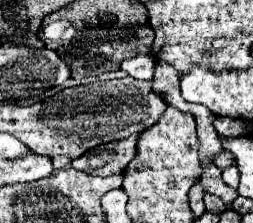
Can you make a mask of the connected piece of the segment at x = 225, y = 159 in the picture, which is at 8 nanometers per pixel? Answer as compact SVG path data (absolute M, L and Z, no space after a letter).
M222 147L222 150L216 157L214 157L214 161L216 161L216 167L220 167L220 169L226 169L226 167L232 167L236 163L234 161L236 157L226 149L226 147Z

